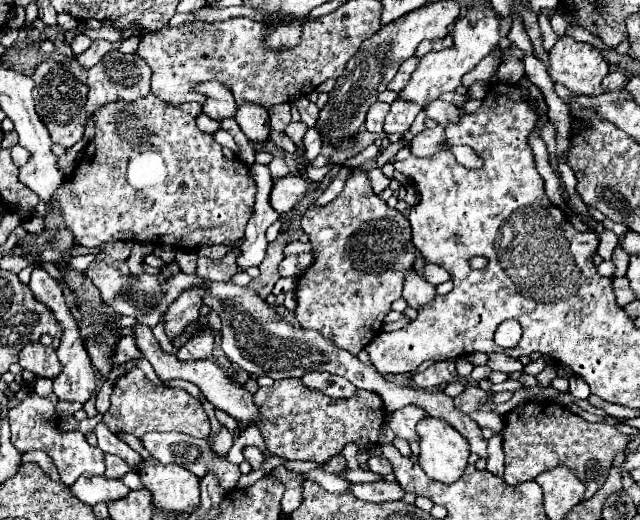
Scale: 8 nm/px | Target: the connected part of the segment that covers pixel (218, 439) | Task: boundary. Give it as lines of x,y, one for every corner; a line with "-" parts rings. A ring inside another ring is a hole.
222,426
218,434
210,434
206,440
208,440
210,450
212,450
214,454
224,456
224,454
230,450
232,442
234,442
234,434
232,434
228,428
224,428
224,426

